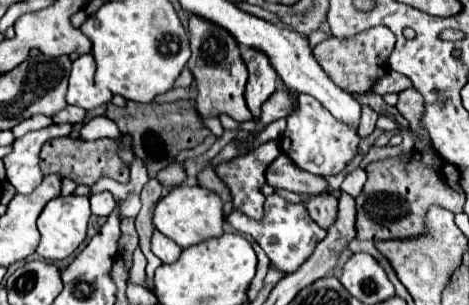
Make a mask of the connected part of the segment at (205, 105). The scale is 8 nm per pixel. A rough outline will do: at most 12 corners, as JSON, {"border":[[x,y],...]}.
{"border":[[190,16],[196,108],[252,120],[230,32]]}

